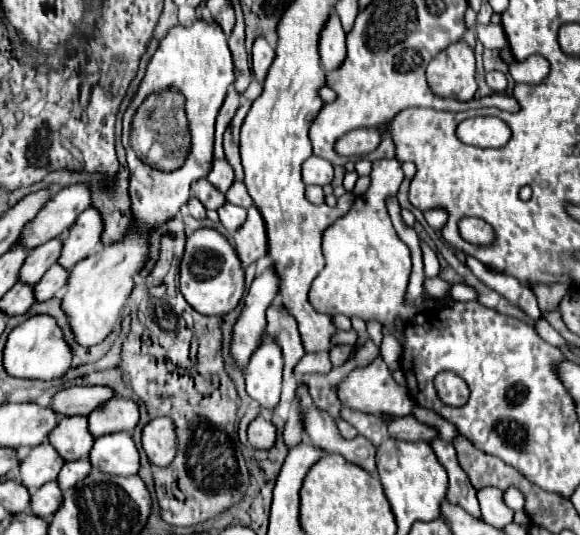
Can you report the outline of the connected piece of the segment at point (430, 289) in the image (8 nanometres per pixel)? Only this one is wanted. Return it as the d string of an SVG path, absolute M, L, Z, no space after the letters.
M425 277L425 281L423 281L425 293L429 293L431 297L437 297L439 301L443 301L443 295L447 295L445 291L447 291L449 287L451 287L451 285L449 285L447 281L439 279L439 277Z

